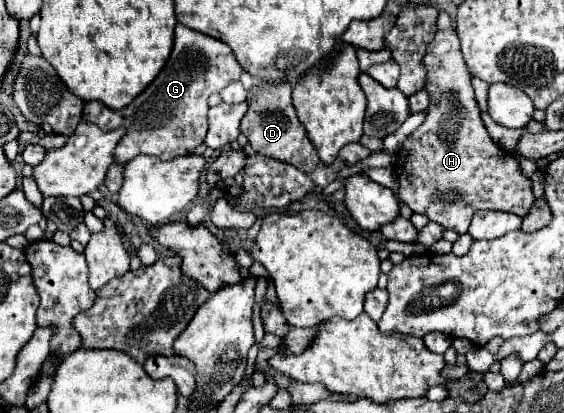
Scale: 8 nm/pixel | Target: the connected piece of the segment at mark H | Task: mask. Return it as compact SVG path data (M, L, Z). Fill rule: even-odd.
M453 28L439 30L433 38L433 42L427 46L427 54L423 58L425 68L427 68L427 92L431 96L431 108L427 114L427 120L407 136L403 148L397 154L395 160L395 174L399 180L399 196L401 200L417 214L425 214L429 220L441 224L447 230L455 230L457 234L465 234L469 230L471 218L477 210L503 210L503 212L513 212L519 216L525 216L533 204L533 192L531 192L531 180L521 174L519 162L503 152L491 136L487 134L481 112L471 88L471 74L467 70L467 64L461 56L461 42L459 36L455 34ZM457 192L455 200L443 200L435 198L435 194L449 194Z

